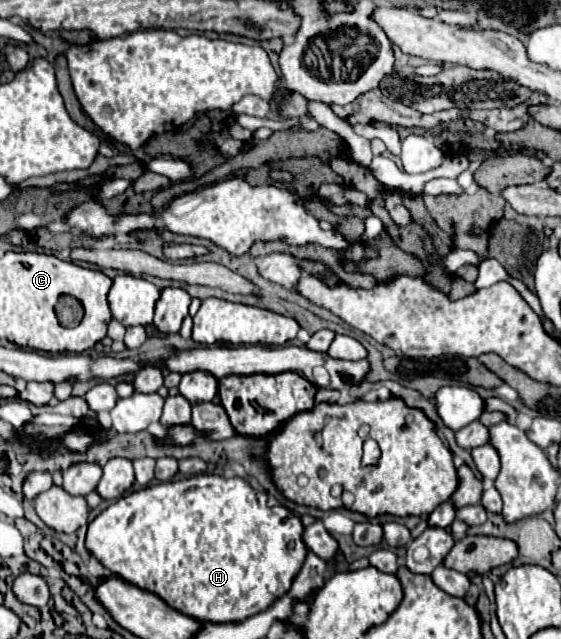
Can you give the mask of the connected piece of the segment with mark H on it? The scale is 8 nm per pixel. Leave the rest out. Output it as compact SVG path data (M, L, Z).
M200 474L200 476L186 478L186 480L160 482L160 484L148 486L144 490L124 494L120 500L112 502L104 512L100 512L90 522L88 534L86 534L86 548L114 576L120 576L122 580L160 596L168 606L172 606L174 610L178 610L190 618L196 618L198 622L242 622L242 620L266 610L268 606L272 606L280 596L284 596L290 590L290 584L292 584L294 576L300 572L300 566L304 564L304 558L308 554L308 548L302 542L302 532L304 532L304 526L302 526L300 518L292 516L284 506L268 506L266 494L254 490L248 480L244 480L244 478L222 478L222 476L214 476L214 474L210 474L210 476Z

